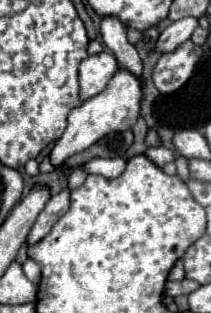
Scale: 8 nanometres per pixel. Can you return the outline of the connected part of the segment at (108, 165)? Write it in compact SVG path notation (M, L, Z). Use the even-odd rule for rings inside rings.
M113 157L113 159L91 159L89 163L83 165L87 173L97 173L107 179L115 179L123 173L125 169L125 159L123 157Z

